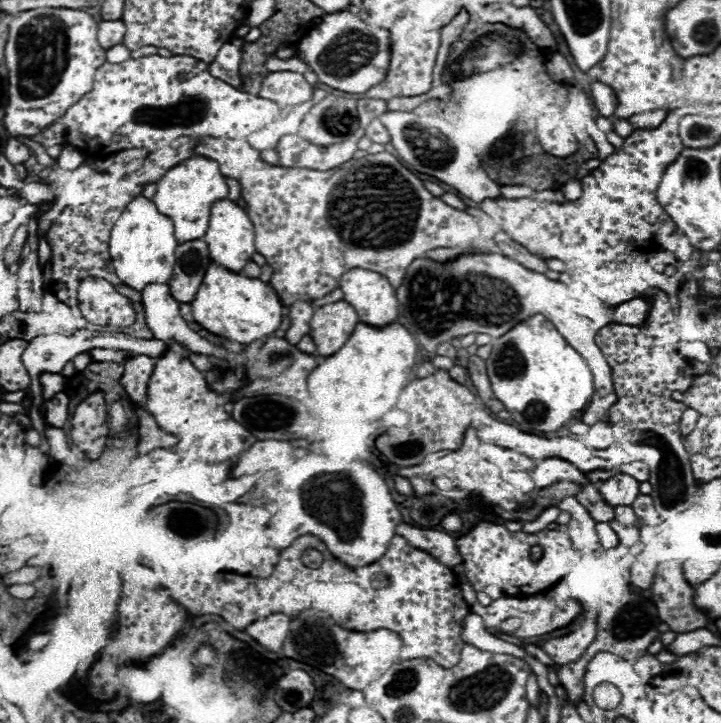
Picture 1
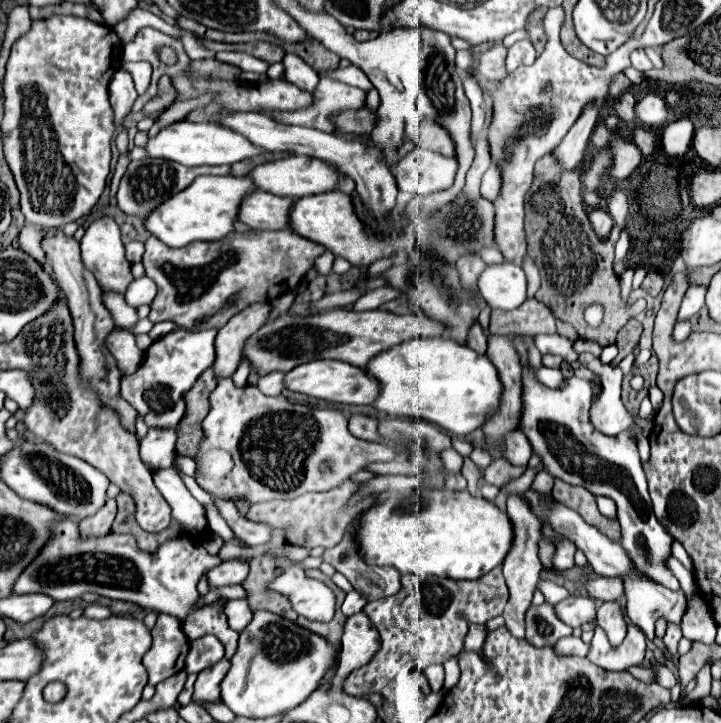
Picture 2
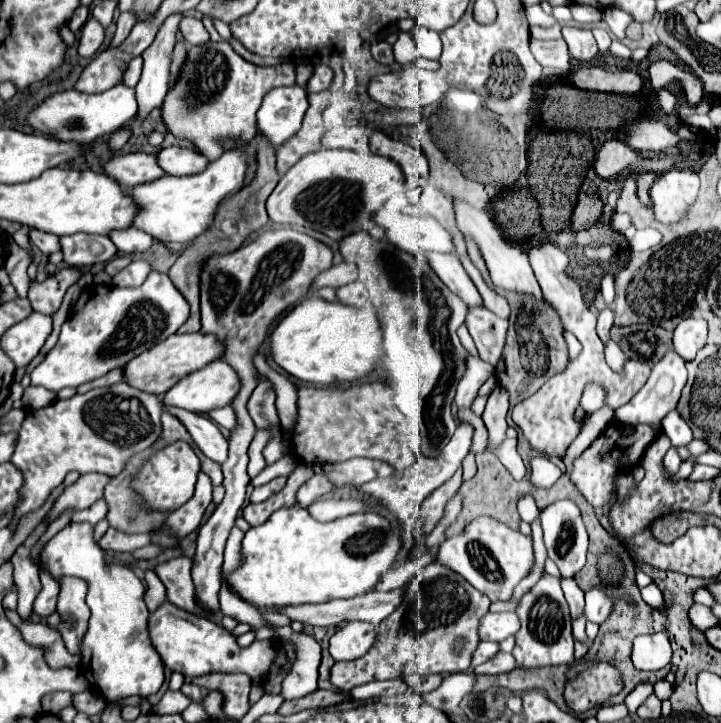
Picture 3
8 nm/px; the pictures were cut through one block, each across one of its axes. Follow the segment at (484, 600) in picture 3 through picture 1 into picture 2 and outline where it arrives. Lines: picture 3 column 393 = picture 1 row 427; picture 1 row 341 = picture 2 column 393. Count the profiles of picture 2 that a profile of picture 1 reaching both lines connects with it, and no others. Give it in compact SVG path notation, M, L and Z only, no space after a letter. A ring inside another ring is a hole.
M494 568L490 574L478 578L478 580L452 580L452 578L436 578L430 576L422 582L414 582L408 576L402 576L402 588L398 594L386 598L386 600L376 600L368 602L364 612L370 616L372 624L378 628L380 638L382 638L382 648L374 656L370 664L364 668L356 670L344 680L344 690L350 696L364 696L370 692L380 692L398 672L400 668L405 671L420 670L423 671L426 666L432 664L444 664L446 660L458 656L464 648L464 638L468 634L470 624L486 624L490 618L500 616L504 612L508 600L506 592L506 582L502 576L500 568Z

